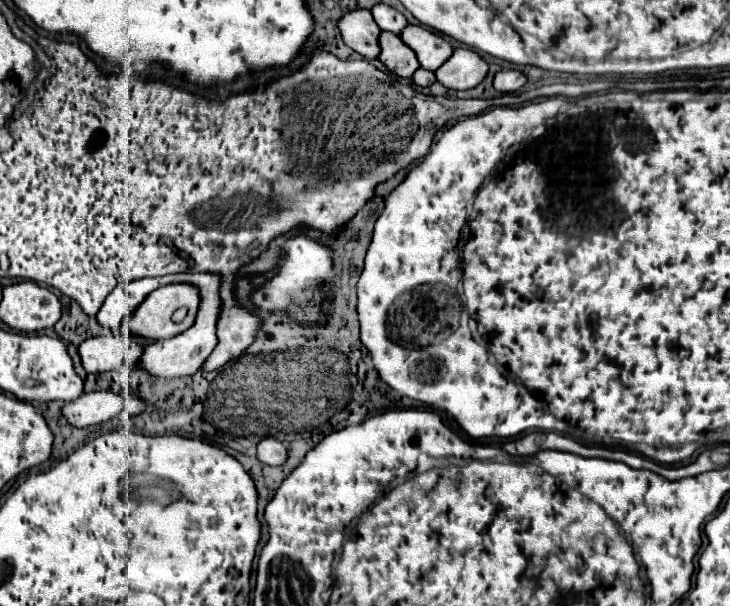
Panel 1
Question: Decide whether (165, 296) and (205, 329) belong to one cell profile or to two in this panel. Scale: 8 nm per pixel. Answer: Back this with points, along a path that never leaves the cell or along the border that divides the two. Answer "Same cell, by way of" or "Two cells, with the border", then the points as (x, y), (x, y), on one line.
Two cells, with the border (150, 293), (169, 284), (191, 283), (198, 286), (201, 301), (195, 325), (186, 329), (186, 332), (168, 339)

